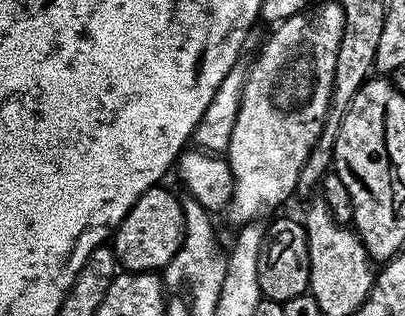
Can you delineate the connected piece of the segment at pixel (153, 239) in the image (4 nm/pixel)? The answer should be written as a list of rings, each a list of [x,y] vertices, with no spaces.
[[[162,185],[149,187],[122,218],[118,230],[113,232],[114,256],[118,258],[118,266],[123,272],[161,272],[180,249],[182,235],[186,232],[182,212],[183,200],[177,199],[172,192],[165,191],[164,188]]]

